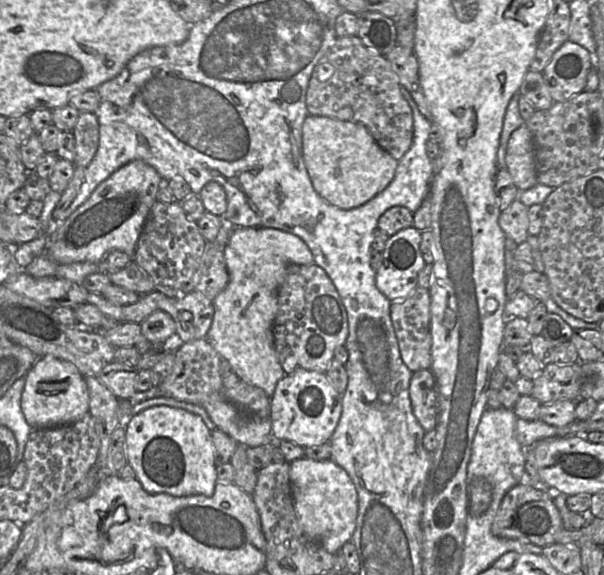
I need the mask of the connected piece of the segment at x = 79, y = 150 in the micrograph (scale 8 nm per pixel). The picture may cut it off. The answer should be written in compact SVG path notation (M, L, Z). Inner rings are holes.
M79 111L72 130L75 138L75 167L86 168L99 145L99 124L94 112Z

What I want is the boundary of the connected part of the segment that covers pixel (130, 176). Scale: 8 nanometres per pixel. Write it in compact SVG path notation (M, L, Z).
M142 160L121 166L101 182L67 219L53 222L50 233L46 234L45 252L59 264L99 263L112 250L120 250L133 257L144 222L157 200L161 180L158 172Z

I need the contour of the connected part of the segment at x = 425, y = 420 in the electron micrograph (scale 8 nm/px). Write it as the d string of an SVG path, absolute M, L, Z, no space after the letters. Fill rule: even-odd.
M430 369L412 374L409 386L413 414L426 432L436 429L438 421L437 383Z

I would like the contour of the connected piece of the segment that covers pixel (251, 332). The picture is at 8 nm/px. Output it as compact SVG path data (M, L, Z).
M235 227L224 247L224 258L229 282L214 298L214 315L206 339L219 354L229 362L233 373L252 386L262 389L268 397L285 373L274 346L273 325L278 311L278 291L286 276L289 265L309 265L313 255L308 246L297 236L274 228Z

